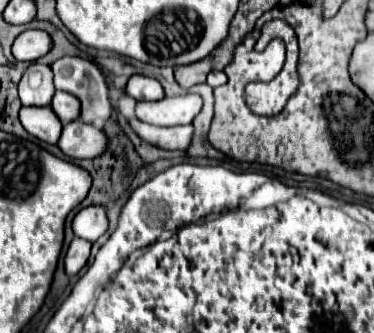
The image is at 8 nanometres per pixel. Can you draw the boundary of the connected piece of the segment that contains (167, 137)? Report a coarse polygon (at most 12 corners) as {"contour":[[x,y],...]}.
{"contour":[[130,119],[142,139],[164,149],[190,147],[192,125],[156,127]]}

